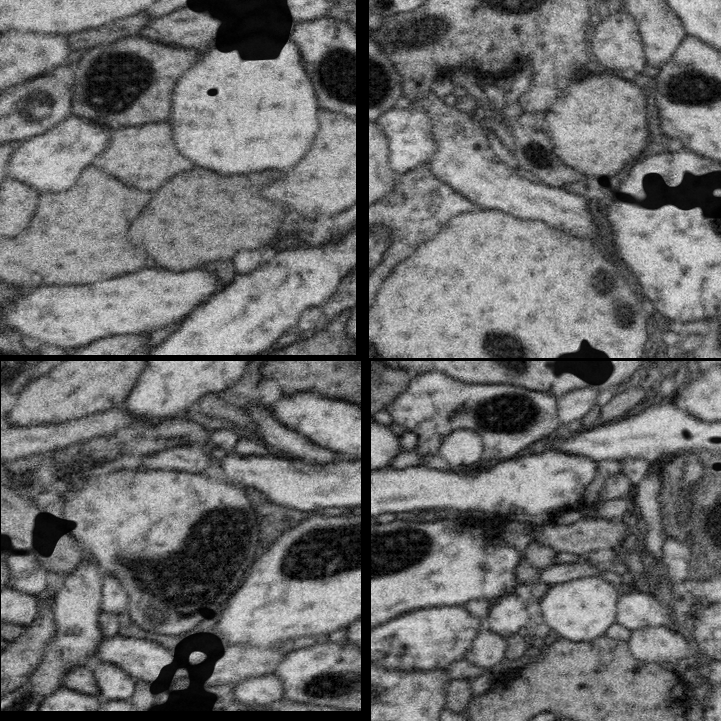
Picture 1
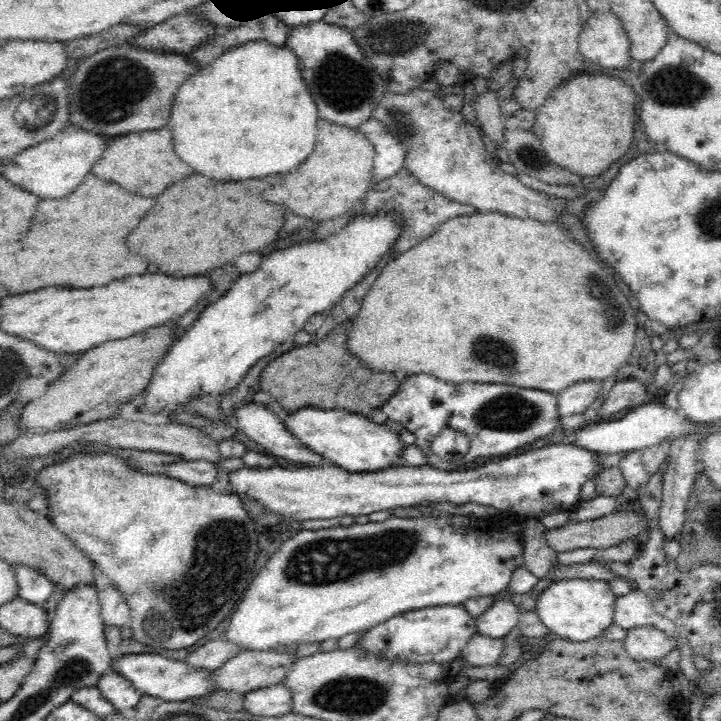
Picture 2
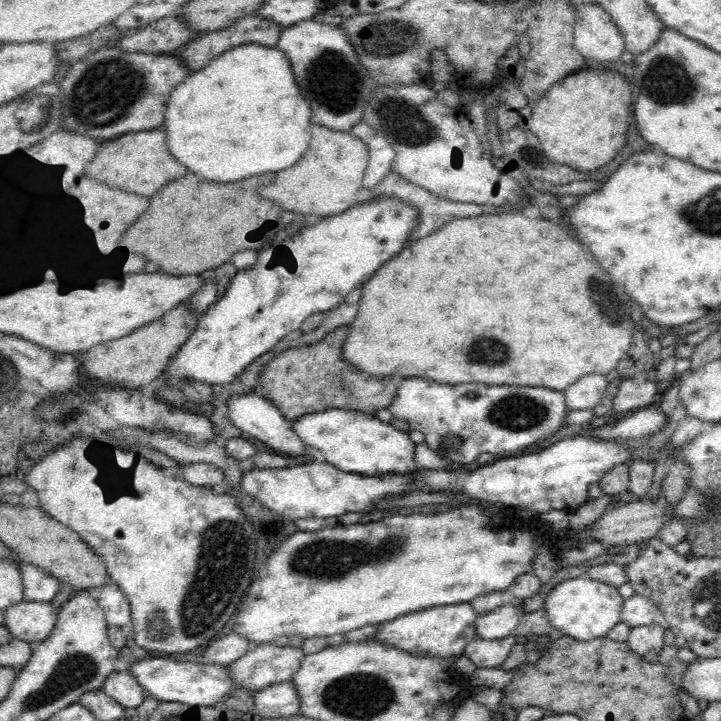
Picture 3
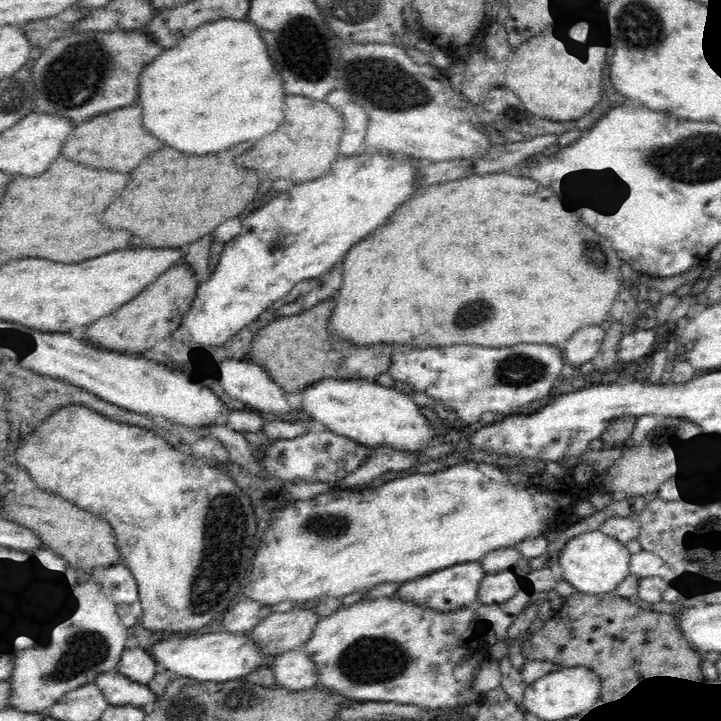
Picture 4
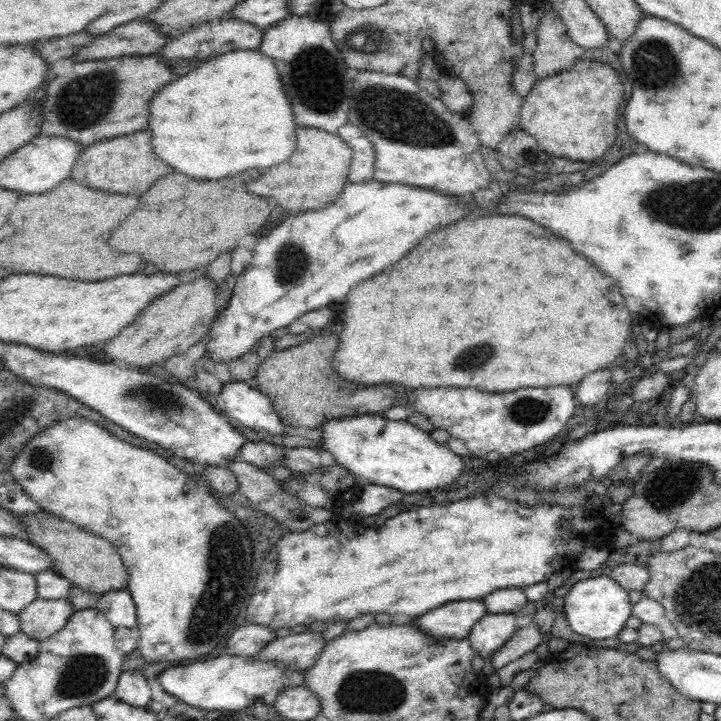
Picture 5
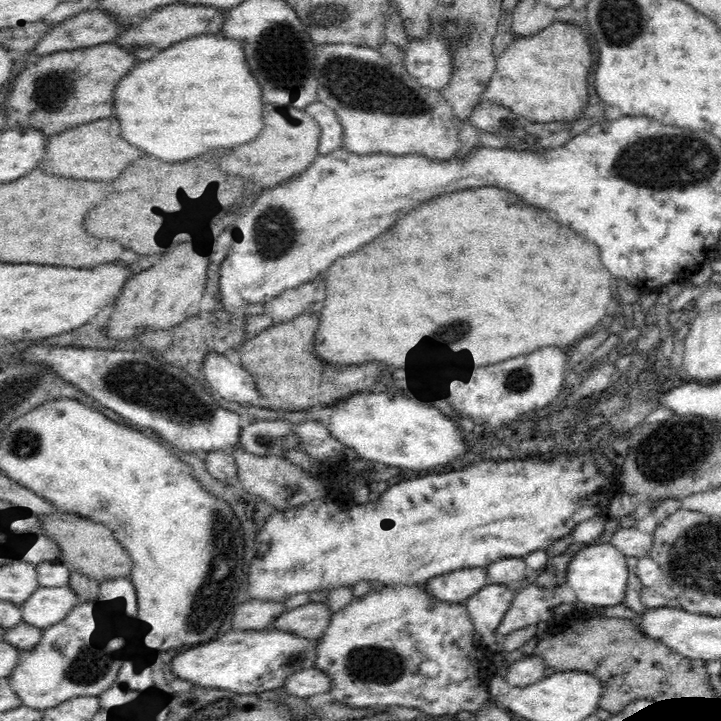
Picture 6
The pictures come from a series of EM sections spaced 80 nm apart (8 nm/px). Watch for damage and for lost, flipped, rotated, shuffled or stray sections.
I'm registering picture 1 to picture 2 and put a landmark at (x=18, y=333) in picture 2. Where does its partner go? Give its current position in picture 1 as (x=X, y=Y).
(x=13, y=327)

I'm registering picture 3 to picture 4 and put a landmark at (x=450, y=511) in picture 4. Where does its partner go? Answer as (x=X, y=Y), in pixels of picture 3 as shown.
(x=449, y=549)

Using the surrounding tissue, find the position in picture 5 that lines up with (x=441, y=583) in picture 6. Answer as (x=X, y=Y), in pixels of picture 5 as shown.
(x=445, y=611)

